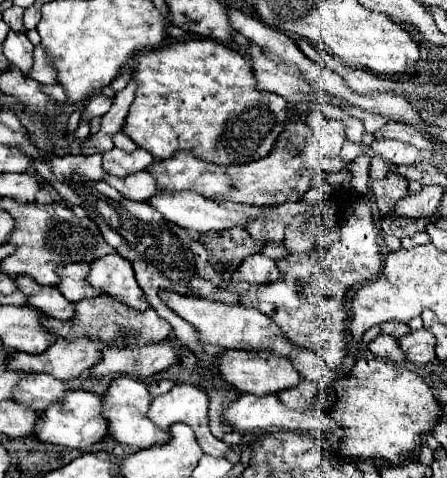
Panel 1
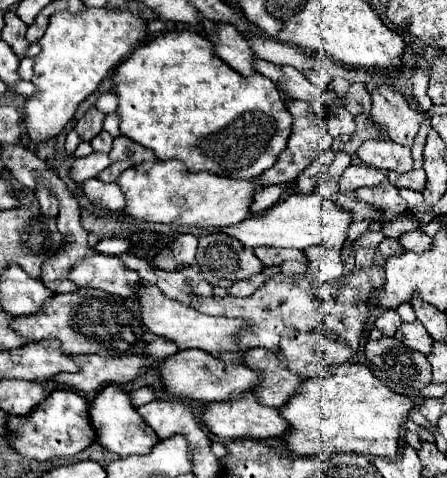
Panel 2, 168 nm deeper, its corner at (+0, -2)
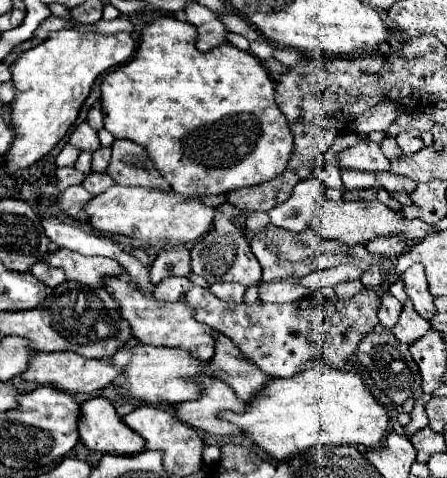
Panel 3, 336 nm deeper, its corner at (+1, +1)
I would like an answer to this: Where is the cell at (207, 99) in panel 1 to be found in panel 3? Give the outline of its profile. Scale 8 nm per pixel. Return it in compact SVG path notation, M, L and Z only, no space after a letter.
M157 17L143 29L141 43L139 43L135 55L131 57L131 61L109 71L107 77L101 81L101 107L103 107L103 115L105 115L105 129L109 133L113 133L117 139L129 139L129 141L143 145L147 149L155 169L159 169L159 173L167 179L167 183L173 187L173 191L187 195L187 197L193 197L193 195L227 195L233 189L255 187L259 183L271 181L273 177L279 177L285 171L287 161L289 161L291 151L293 151L293 133L289 129L287 117L275 105L275 97L273 97L275 85L271 83L267 69L263 67L263 63L257 57L253 57L247 51L233 47L231 43L229 45L217 45L217 49L209 49L207 53L203 53L195 47L195 35L197 35L197 31L191 23L179 21L179 19L173 19L173 17Z

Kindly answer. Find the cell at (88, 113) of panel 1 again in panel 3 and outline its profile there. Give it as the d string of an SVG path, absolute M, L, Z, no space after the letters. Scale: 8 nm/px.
M81 123L81 125L71 133L69 143L71 143L73 147L77 147L79 151L89 151L89 153L93 153L93 151L97 151L97 149L101 147L99 137L97 137L97 131L93 131L87 123Z

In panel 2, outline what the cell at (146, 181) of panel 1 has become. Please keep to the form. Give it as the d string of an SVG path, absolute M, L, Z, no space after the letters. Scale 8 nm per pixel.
M90 178L82 184L82 190L94 204L100 204L106 210L114 212L126 206L126 196L122 188L118 188L118 184L106 184L106 182L100 182L98 178Z

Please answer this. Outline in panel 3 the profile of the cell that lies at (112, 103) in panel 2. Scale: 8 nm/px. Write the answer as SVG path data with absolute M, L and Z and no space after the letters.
M95 103L91 109L89 109L89 115L87 115L87 123L99 131L103 127L103 113L101 113L101 103Z

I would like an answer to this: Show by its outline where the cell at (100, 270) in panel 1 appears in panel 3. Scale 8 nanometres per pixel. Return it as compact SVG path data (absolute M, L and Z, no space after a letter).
M57 249L45 259L51 267L61 267L69 281L79 281L89 287L99 287L105 277L121 275L123 267L107 257L85 257L69 249Z

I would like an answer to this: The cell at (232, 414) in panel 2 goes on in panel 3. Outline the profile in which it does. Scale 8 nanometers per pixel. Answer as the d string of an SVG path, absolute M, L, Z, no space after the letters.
M205 377L201 381L205 385L205 393L201 393L199 399L195 401L185 401L181 405L175 405L175 415L185 421L189 427L211 433L211 435L235 435L241 433L233 423L221 421L219 411L231 409L231 411L245 411L245 403L235 397L233 389L215 379L215 377Z

